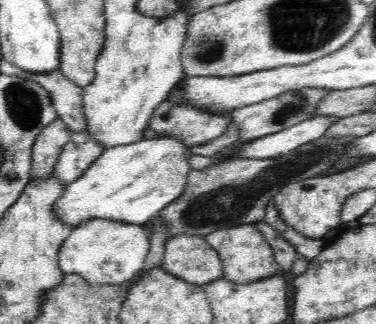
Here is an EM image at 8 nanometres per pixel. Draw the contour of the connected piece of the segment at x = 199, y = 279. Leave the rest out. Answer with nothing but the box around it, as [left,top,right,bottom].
[162,234,224,286]

